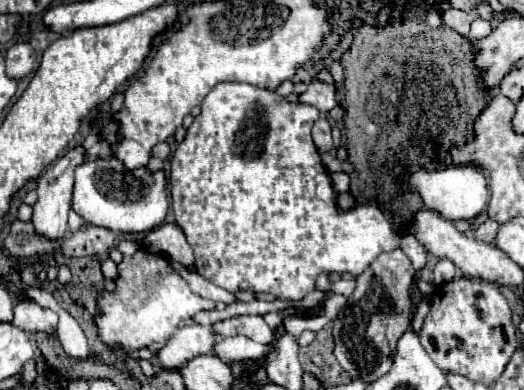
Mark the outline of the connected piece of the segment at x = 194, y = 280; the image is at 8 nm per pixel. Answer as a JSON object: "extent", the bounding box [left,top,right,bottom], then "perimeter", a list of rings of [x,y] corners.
{"extent":[169,259,237,303],"perimeter":[[[169,259],[169,265],[189,283],[189,287],[191,287],[193,293],[197,293],[197,295],[201,295],[201,297],[205,297],[205,299],[223,301],[223,303],[233,303],[233,301],[237,301],[233,293],[229,293],[229,291],[213,285],[211,281],[207,281],[207,279],[201,277],[199,273],[189,271],[185,265],[181,265],[181,263],[177,263],[177,261],[171,261],[171,259]]]}

